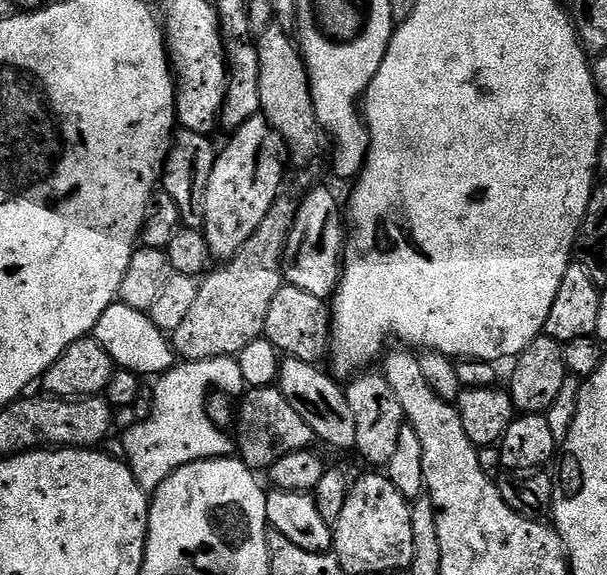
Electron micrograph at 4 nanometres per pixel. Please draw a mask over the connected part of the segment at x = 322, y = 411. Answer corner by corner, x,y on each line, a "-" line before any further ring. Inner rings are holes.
253,340
237,357
240,374
244,374
244,382
250,388
264,388
273,385
275,381
289,406
309,426
313,437
322,440
326,445
338,450
355,449
356,424
353,421
352,410
349,409
345,389
339,386
317,365
300,362
298,359
285,357
278,372
280,353
265,340

